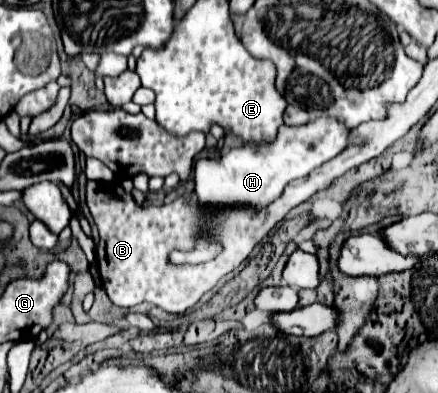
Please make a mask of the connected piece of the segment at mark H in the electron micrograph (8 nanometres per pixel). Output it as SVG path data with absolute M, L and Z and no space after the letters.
M318 117L300 127L282 125L278 137L272 145L258 149L256 153L240 145L230 149L224 157L218 159L198 159L194 167L194 195L202 211L222 211L236 207L250 207L252 211L262 211L266 205L276 201L284 187L300 177L308 177L318 165L334 159L334 155L348 149L348 145L364 145L362 137L352 137L352 129L342 125L334 117Z

